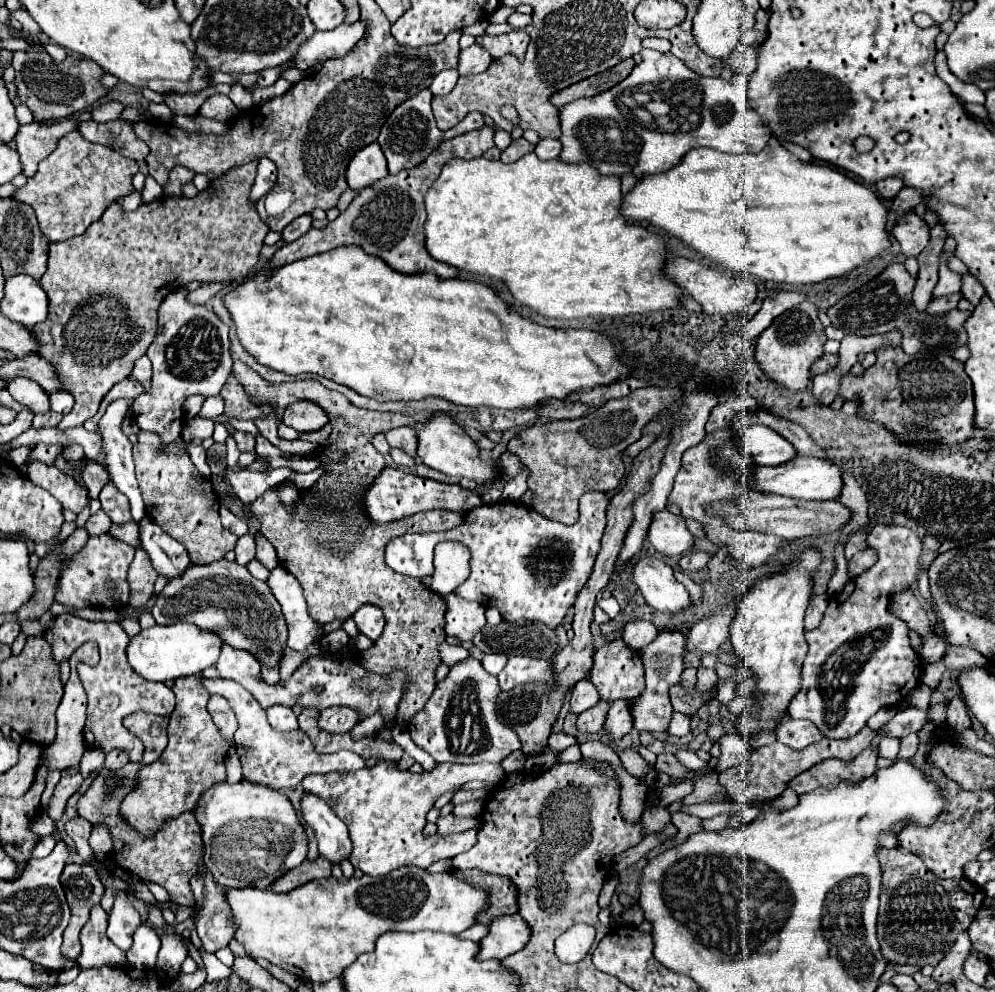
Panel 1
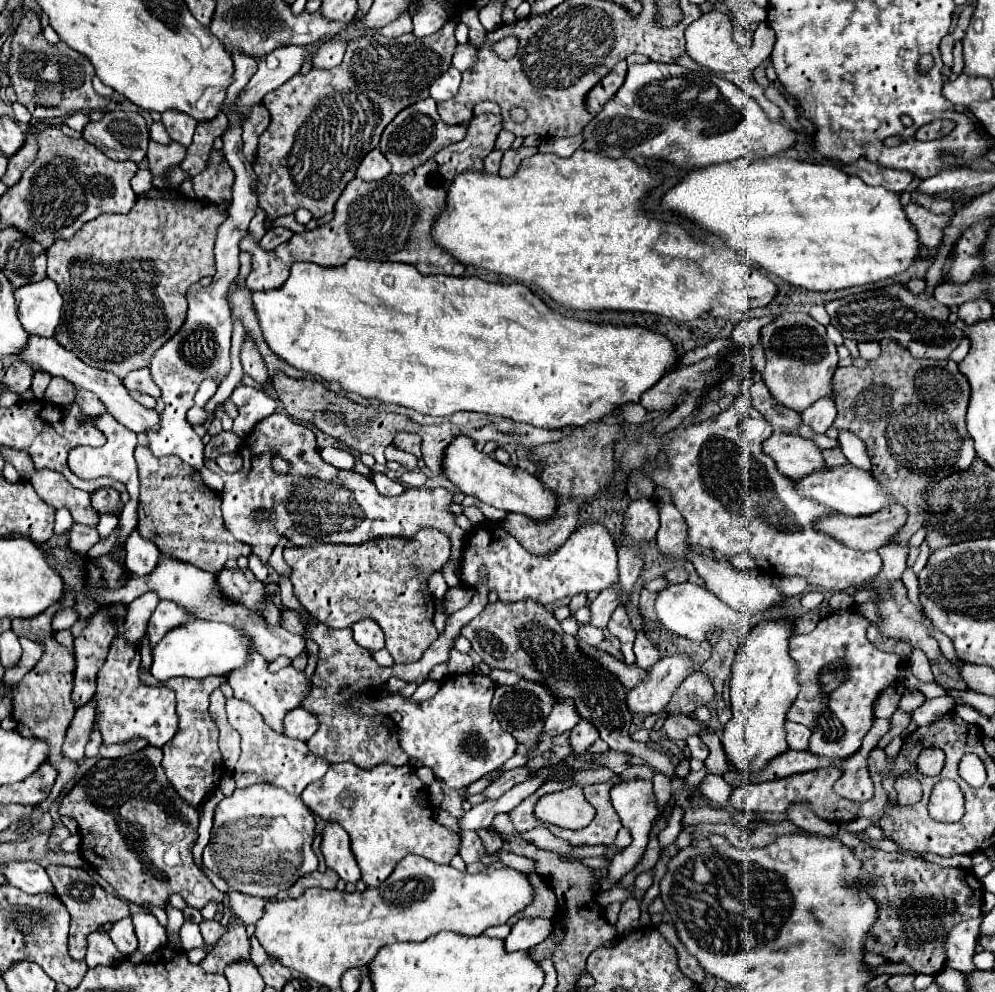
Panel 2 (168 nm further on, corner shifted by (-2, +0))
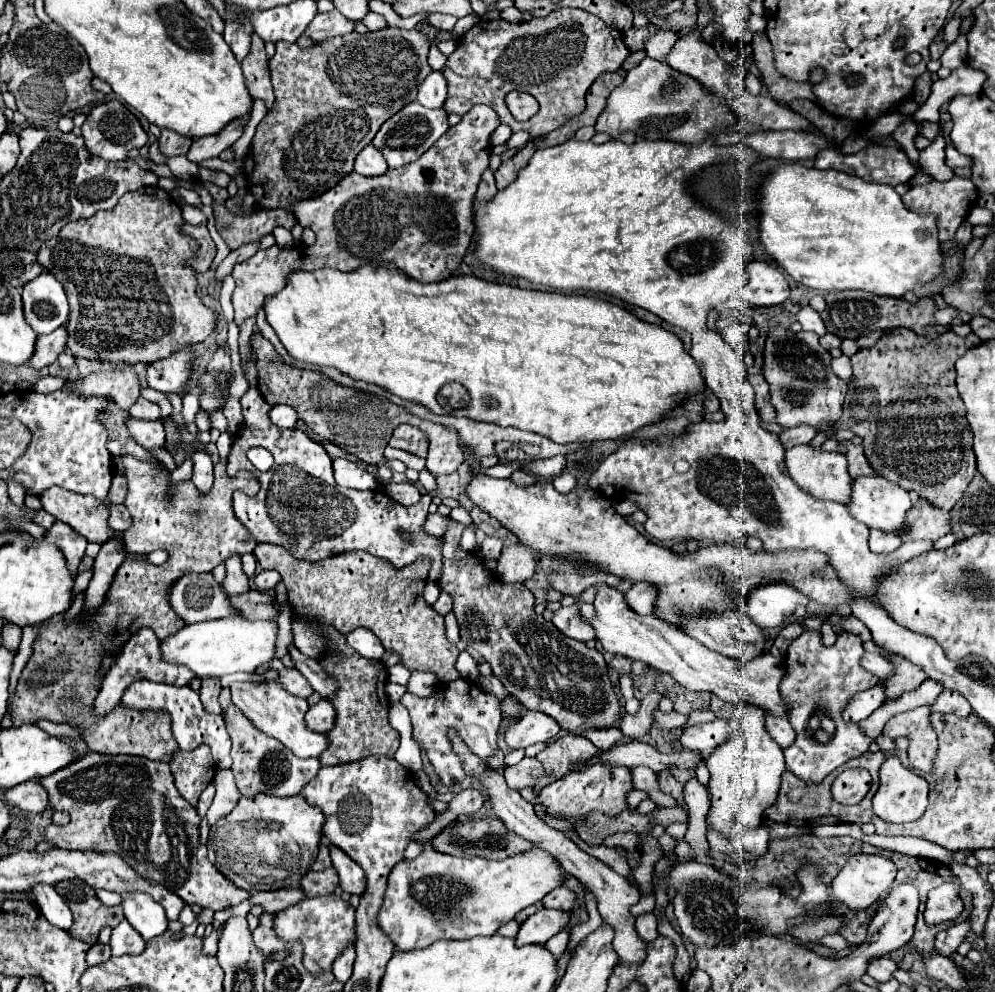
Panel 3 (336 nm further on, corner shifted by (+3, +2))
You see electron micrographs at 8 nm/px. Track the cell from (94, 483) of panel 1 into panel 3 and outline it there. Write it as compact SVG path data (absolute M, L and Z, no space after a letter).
M106 504L106 506L110 506L110 518L108 518L108 522L110 522L112 530L124 532L126 528L130 528L132 520L130 520L130 514L128 514L128 510L124 506L116 506L116 504Z

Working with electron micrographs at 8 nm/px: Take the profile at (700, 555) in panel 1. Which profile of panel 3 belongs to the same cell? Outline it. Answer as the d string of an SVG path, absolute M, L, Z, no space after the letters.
M638 582L630 592L626 592L626 600L634 612L652 614L658 600L658 586L654 586L652 582Z

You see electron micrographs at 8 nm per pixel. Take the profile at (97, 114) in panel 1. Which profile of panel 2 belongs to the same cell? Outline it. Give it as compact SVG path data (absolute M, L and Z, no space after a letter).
M75 114L75 116L67 116L67 120L65 120L65 124L71 128L71 130L77 130L77 132L83 132L83 128L85 128L85 124L89 122L89 118L87 118L87 114Z

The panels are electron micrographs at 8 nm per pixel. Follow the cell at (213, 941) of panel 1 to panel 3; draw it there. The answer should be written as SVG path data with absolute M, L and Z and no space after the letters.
M282 888L282 890L274 890L274 892L250 892L250 902L252 906L262 906L264 912L274 914L300 902L304 898L300 888Z

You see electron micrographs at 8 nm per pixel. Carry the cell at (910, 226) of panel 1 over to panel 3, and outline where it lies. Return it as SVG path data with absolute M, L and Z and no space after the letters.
M954 176L948 182L930 182L928 186L910 188L902 196L902 202L904 202L904 206L908 210L912 210L916 214L934 214L936 216L936 224L938 224L938 238L942 242L946 242L946 240L952 240L954 238L954 232L964 222L966 212L976 204L976 198L978 198L978 190L972 184L972 180Z

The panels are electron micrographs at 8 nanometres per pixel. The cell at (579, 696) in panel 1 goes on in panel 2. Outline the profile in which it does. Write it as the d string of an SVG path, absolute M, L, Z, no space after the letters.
M571 702L555 704L551 714L547 716L547 720L543 724L543 734L547 734L547 736L565 734L565 732L573 730L577 722L579 722L579 716L577 716L575 706Z

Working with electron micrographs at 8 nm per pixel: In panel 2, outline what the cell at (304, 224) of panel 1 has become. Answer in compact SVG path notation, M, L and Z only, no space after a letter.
M271 228L261 238L261 248L263 250L275 250L279 244L287 242L291 236L293 236L293 232L287 230L287 228Z

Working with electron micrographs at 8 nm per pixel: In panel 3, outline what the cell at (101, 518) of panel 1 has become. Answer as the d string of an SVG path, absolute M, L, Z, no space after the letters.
M56 522L48 530L46 540L52 542L52 544L56 544L64 552L64 558L68 562L68 570L70 570L72 578L76 578L76 574L78 574L78 562L84 556L88 540L82 538L72 526L66 526L66 522Z

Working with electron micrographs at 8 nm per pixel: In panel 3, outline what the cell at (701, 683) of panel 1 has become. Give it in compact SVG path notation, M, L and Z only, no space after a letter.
M650 692L646 698L642 698L642 706L638 714L624 714L620 728L624 732L624 736L630 738L640 738L644 736L654 722L654 712L658 710L658 704L662 700L662 692Z

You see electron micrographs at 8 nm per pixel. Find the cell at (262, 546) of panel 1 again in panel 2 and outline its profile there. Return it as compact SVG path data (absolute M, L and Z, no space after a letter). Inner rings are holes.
M283 412L257 422L237 454L243 458L243 466L235 474L218 470L213 460L205 460L205 466L219 474L225 482L223 488L223 516L229 532L241 542L249 544L253 554L267 564L273 548L277 546L277 534L285 536L293 546L325 544L363 544L377 538L403 538L411 540L421 528L437 528L451 540L451 556L443 566L447 586L459 584L457 560L465 544L465 530L455 526L453 514L447 510L453 494L445 488L409 488L399 496L383 496L375 484L359 472L337 470L323 462L315 434L303 424L293 422ZM275 458L289 462L289 470L279 474L271 468ZM327 482L327 484L323 484ZM269 512L269 516L265 516ZM247 534L247 540L243 540ZM339 534L341 538L331 538Z

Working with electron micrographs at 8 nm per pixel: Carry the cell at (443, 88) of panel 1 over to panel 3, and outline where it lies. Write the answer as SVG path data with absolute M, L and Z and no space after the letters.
M440 70L430 72L426 80L418 86L418 102L426 108L442 108L448 96L448 82Z

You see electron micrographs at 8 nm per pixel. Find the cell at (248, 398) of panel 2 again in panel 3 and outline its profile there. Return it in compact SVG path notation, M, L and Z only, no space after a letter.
M284 404L272 406L270 412L268 412L268 416L270 416L272 422L274 422L276 426L280 426L280 428L294 428L294 424L296 424L296 420L298 420L296 412L294 412L290 406L284 406Z

